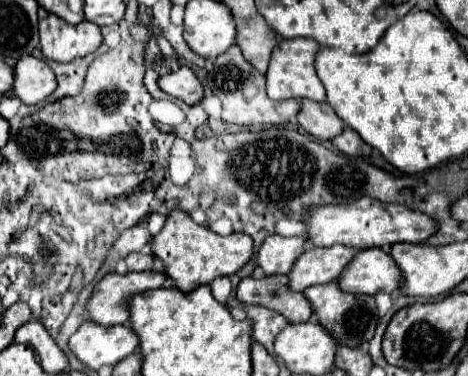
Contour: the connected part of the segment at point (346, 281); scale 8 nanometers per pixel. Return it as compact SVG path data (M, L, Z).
M380 248L360 250L336 280L340 290L350 294L396 294L402 284L402 274L392 258Z

